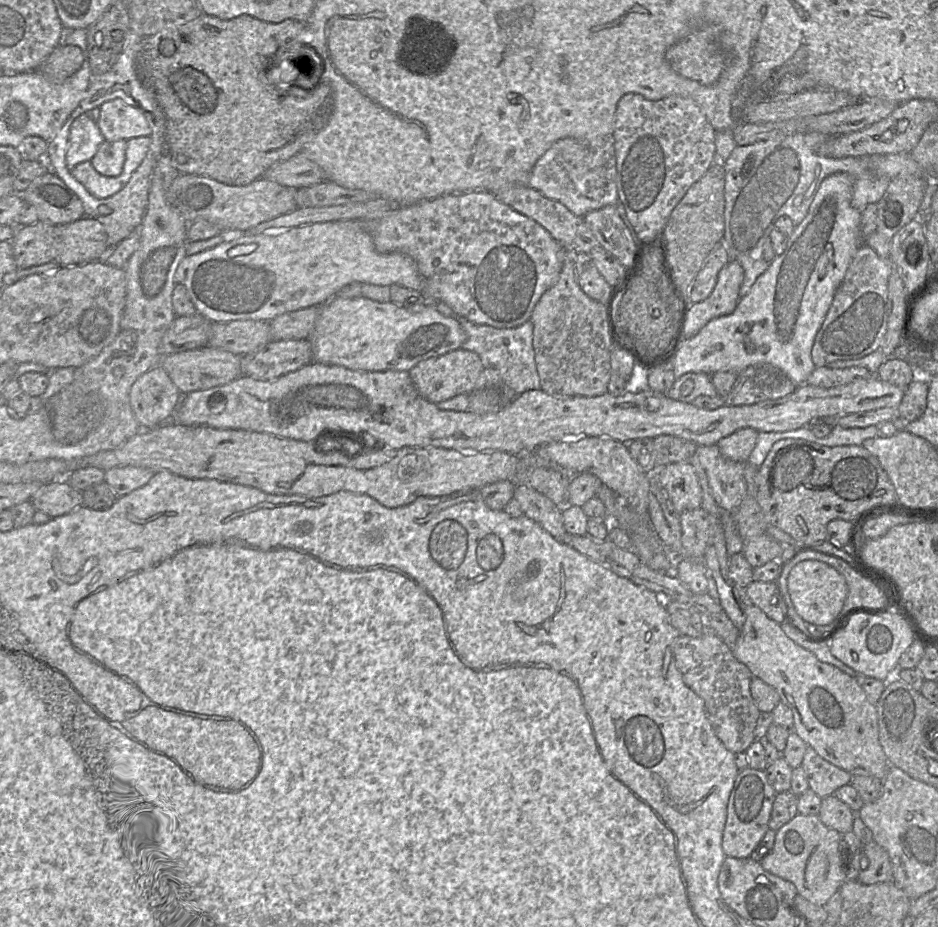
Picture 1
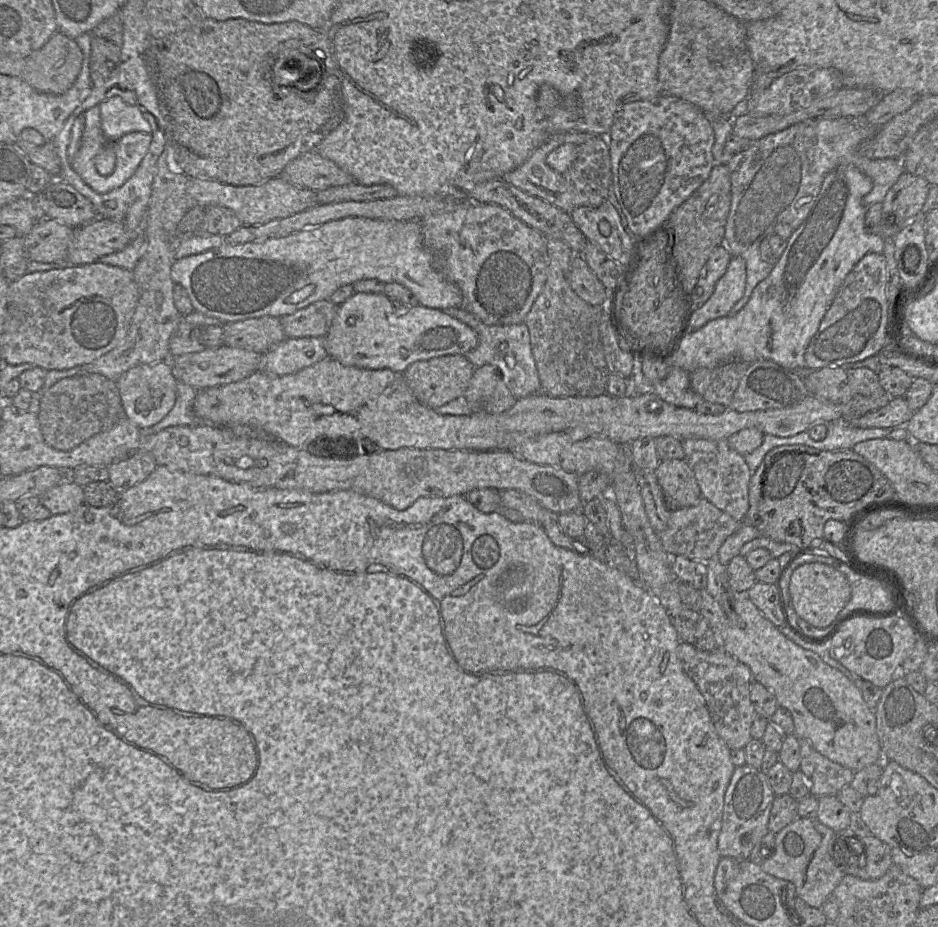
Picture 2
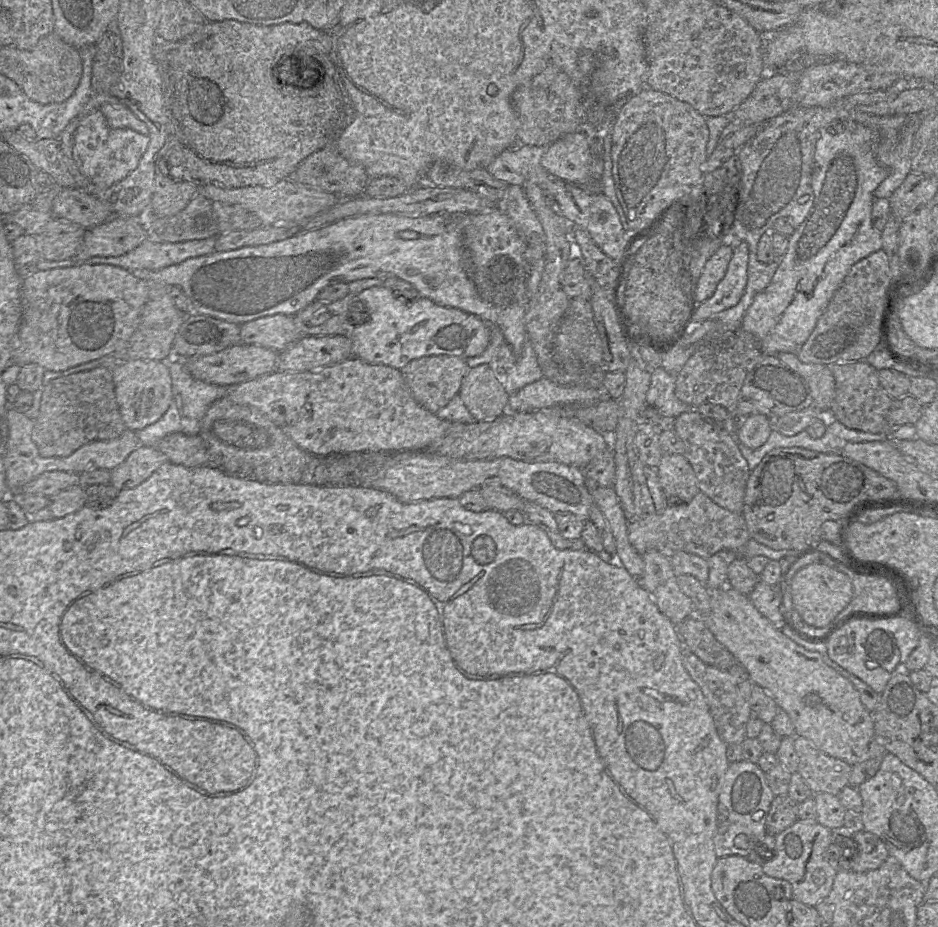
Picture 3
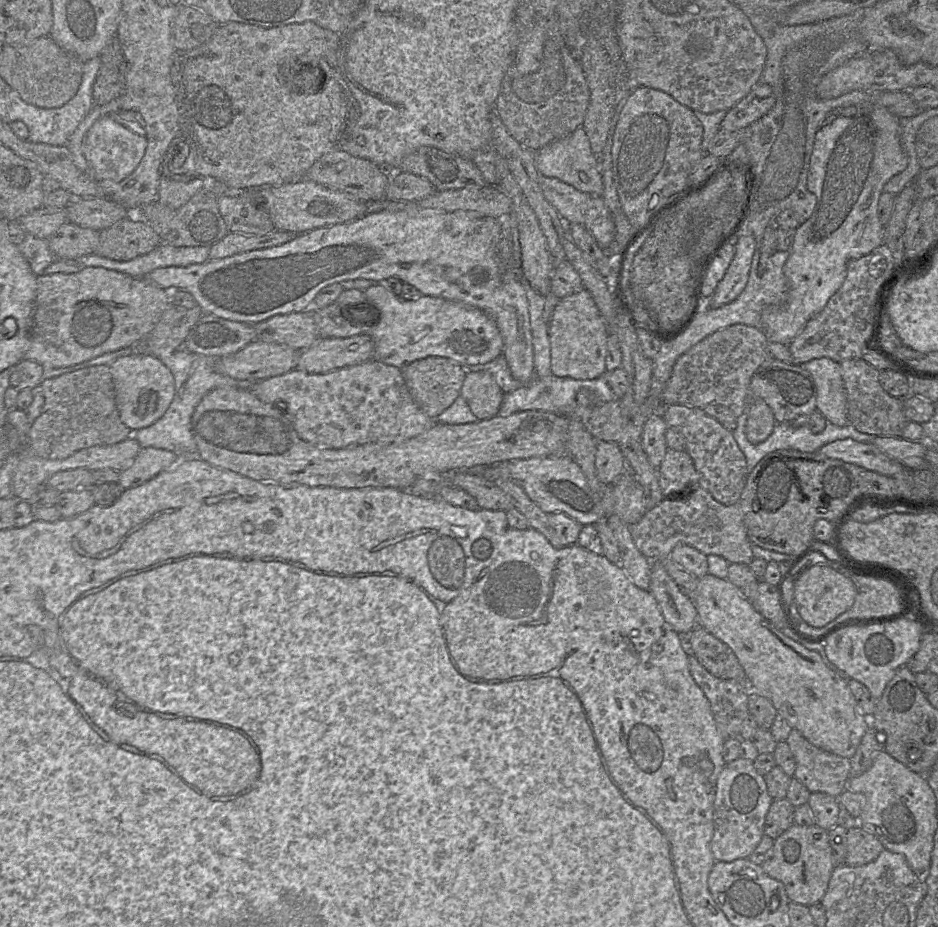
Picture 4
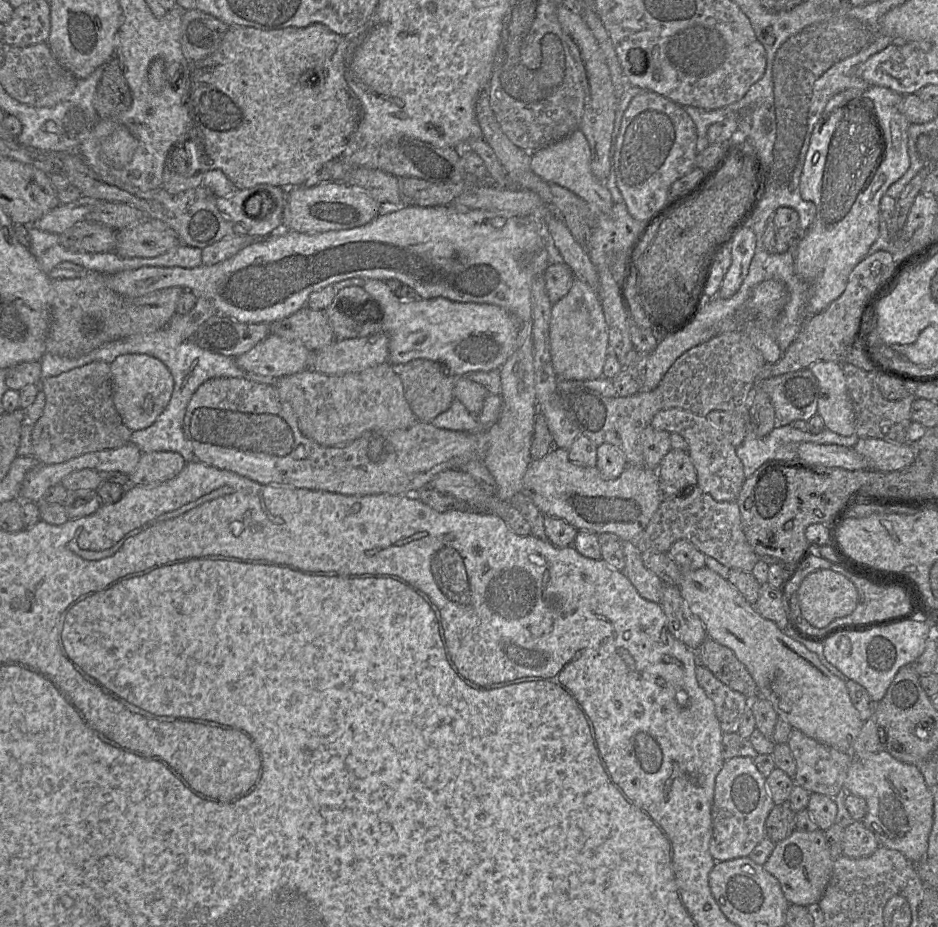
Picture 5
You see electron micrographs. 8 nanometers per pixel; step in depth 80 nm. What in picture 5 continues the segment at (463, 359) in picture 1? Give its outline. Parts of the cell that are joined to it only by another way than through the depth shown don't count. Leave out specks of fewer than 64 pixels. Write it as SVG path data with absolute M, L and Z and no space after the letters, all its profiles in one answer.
M415 359L398 367L397 371L405 398L418 421L431 422L447 410L454 400L453 390L460 377L450 374L443 364L427 359Z

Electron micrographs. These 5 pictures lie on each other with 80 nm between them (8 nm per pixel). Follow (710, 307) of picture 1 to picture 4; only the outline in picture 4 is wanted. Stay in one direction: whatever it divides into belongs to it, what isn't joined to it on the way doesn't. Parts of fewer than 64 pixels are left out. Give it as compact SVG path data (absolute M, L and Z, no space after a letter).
M741 235L734 245L735 253L723 278L720 280L710 298L703 300L701 311L704 307L718 308L735 300L744 290L749 276L753 253L755 251L755 239L752 235Z

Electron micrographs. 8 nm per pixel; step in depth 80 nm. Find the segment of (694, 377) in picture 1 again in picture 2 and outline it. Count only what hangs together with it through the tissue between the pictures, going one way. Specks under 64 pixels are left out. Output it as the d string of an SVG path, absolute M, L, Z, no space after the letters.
M669 362L667 376L651 383L650 391L676 407L695 410L704 399L691 389L689 373L680 367L671 366Z

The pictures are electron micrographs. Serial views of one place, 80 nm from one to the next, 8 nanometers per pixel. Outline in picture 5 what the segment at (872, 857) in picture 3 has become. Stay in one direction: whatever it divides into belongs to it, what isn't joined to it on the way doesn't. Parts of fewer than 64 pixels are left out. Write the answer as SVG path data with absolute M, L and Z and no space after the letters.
M854 821L844 828L842 841L843 855L849 858L868 857L879 846L874 834L866 828L863 821Z

